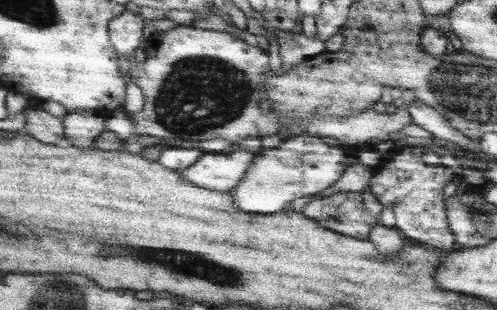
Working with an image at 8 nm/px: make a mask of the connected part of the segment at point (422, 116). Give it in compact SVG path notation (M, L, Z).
M415 101L409 104L407 110L410 112L413 122L427 130L432 136L457 144L465 151L478 151L477 141L473 141L460 129L455 128L449 119L439 112L435 107L425 104L423 101Z

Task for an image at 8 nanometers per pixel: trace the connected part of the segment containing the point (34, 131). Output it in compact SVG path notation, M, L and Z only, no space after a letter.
M28 107L25 111L23 132L30 134L41 142L59 145L65 139L64 119L53 116L42 109Z

